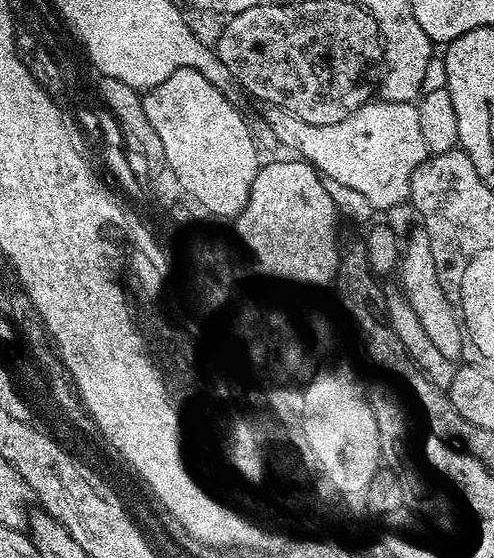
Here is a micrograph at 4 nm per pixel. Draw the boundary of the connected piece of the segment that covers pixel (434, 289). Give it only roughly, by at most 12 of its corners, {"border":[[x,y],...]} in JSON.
{"border":[[423,224],[403,243],[398,275],[426,334],[447,358],[466,331],[438,280]]}

